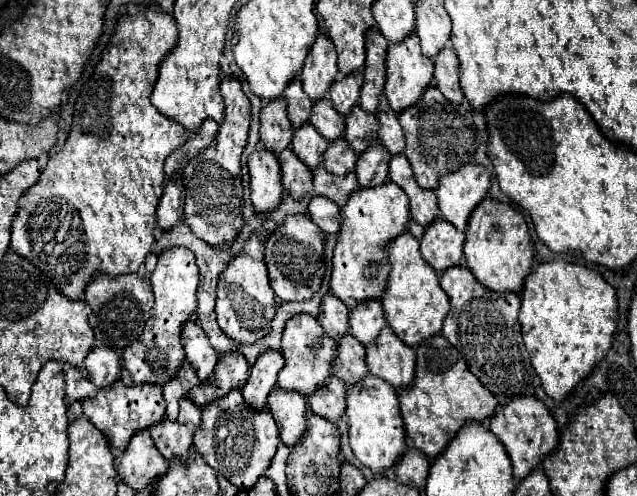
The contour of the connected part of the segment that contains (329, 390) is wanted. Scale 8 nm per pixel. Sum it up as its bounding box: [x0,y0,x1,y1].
[307,375,347,423]

